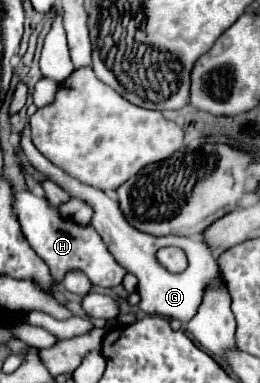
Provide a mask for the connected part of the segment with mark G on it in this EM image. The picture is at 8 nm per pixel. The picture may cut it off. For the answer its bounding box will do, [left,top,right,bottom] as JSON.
[19,134,219,324]

